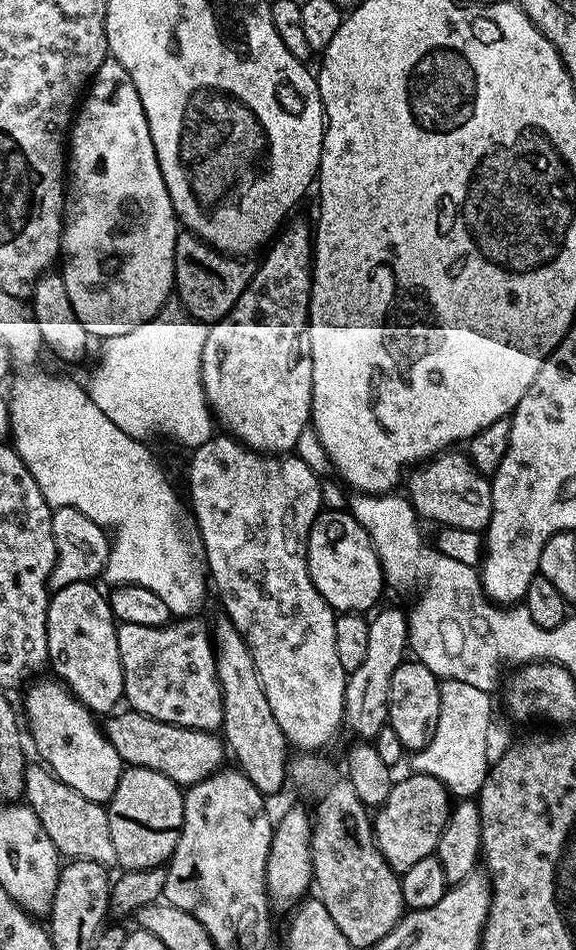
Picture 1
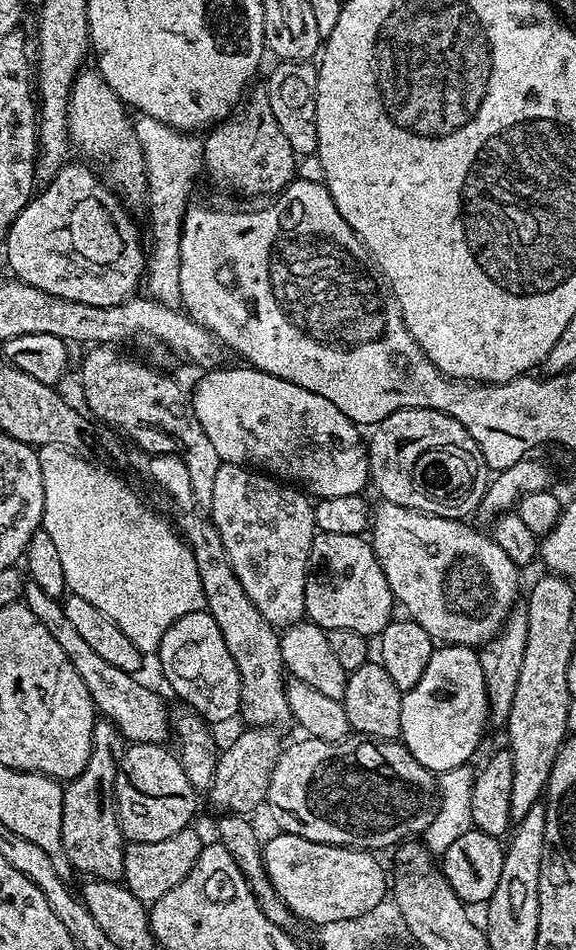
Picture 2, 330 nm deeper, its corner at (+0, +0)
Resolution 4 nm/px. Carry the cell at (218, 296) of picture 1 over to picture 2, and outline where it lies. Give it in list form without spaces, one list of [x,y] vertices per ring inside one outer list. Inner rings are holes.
[[[267,87],[255,88],[247,93],[246,99],[228,119],[221,120],[203,137],[203,171],[214,183],[232,192],[275,198],[297,175],[298,158],[294,150],[290,150],[290,142],[283,136],[278,122],[274,122]]]

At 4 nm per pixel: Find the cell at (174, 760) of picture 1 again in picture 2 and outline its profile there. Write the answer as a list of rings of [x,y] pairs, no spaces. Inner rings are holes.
[[[300,738],[297,744],[292,744],[283,749],[277,759],[270,774],[269,790],[267,803],[276,807],[276,820],[280,823],[279,827],[290,834],[298,834],[302,838],[310,838],[310,842],[322,842],[323,844],[337,844],[343,848],[363,848],[365,850],[377,850],[376,848],[384,848],[388,843],[392,846],[399,845],[401,841],[411,832],[416,834],[423,833],[424,829],[430,822],[434,822],[437,812],[437,801],[434,799],[434,776],[433,773],[427,772],[420,763],[411,756],[404,747],[403,743],[396,740],[386,740],[379,744],[371,738],[349,738],[342,740],[338,744],[330,742],[322,742],[311,738]]]

